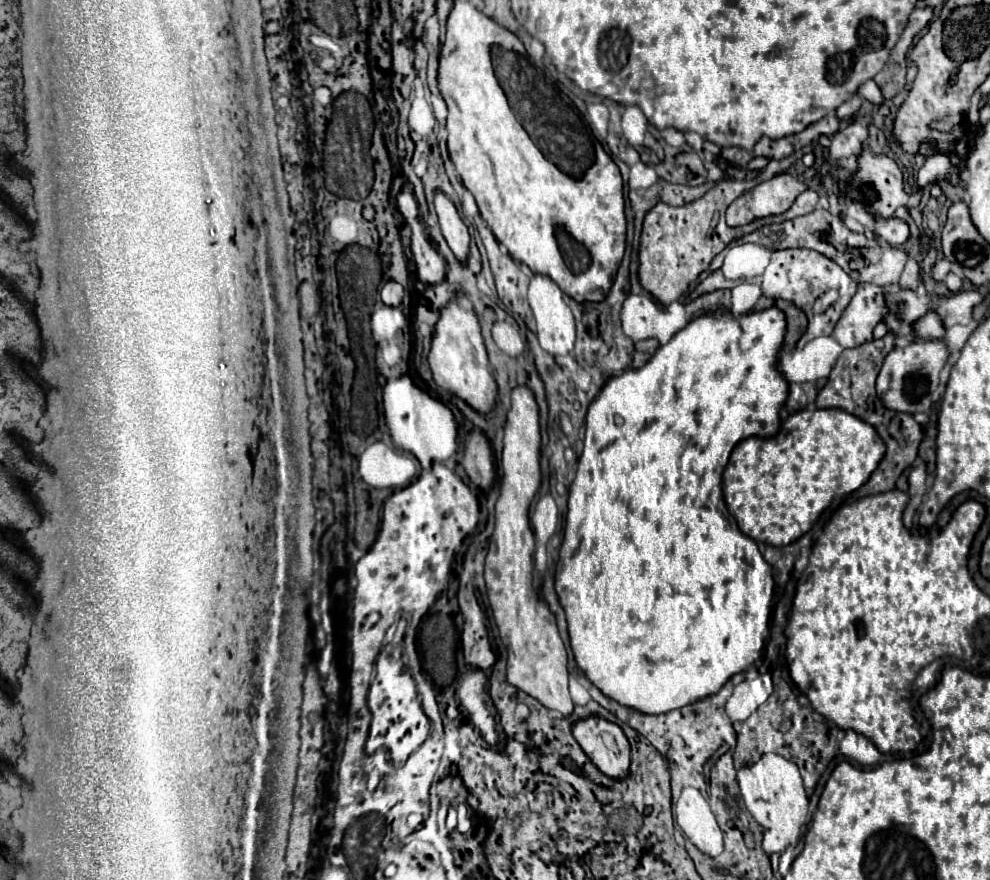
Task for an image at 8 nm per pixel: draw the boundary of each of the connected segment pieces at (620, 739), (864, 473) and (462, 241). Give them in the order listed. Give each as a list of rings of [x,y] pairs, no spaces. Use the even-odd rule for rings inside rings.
[[[590,716],[574,724],[574,736],[594,766],[608,778],[624,778],[630,770],[630,744],[618,724]]]
[[[838,408],[824,410],[800,410],[790,414],[780,432],[772,438],[746,438],[736,446],[730,462],[724,470],[724,500],[730,514],[736,518],[738,528],[754,538],[756,542],[766,542],[772,546],[786,546],[798,540],[810,530],[820,512],[832,504],[832,500],[842,498],[858,490],[882,460],[886,446],[876,430],[864,420]]]
[[[442,192],[436,194],[434,204],[436,204],[438,218],[440,218],[442,234],[444,234],[446,242],[448,242],[450,250],[454,252],[454,256],[460,262],[466,262],[468,256],[470,256],[470,234],[468,234],[466,224],[462,222],[456,206]]]

